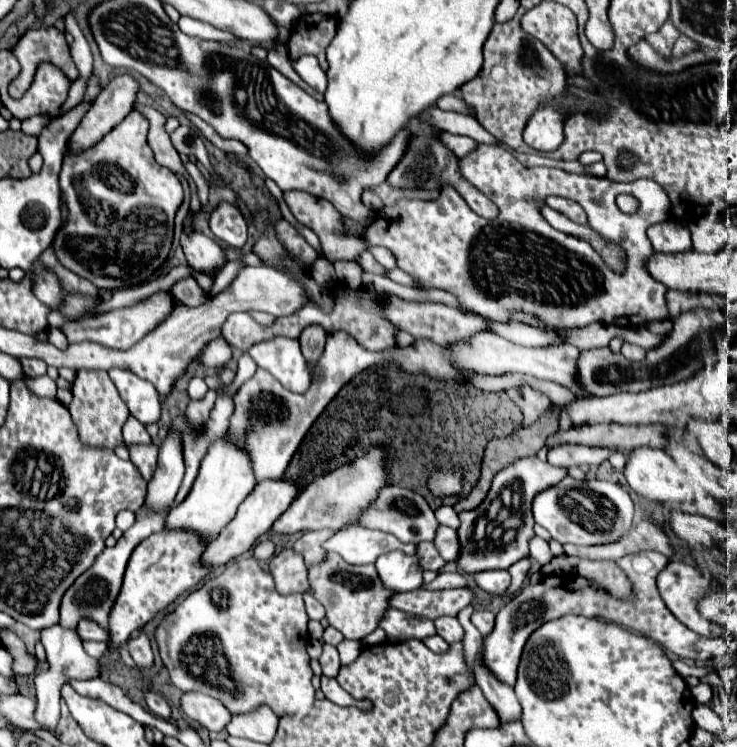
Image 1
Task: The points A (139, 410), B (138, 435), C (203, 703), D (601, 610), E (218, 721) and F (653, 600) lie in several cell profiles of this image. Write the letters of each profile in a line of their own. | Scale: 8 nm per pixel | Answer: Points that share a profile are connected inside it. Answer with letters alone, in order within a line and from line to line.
A
B
C E
D F

